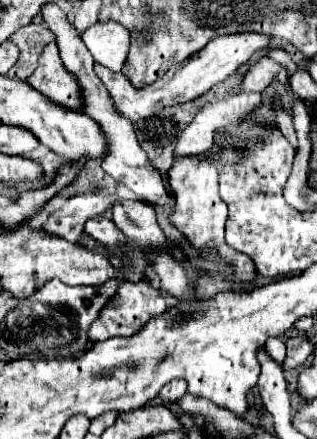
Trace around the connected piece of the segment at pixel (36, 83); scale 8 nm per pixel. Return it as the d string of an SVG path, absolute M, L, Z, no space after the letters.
M50 42L48 48L42 50L40 64L26 82L54 104L64 104L64 108L76 108L76 112L82 112L80 84L76 84L76 76L70 76L64 68L56 42Z

